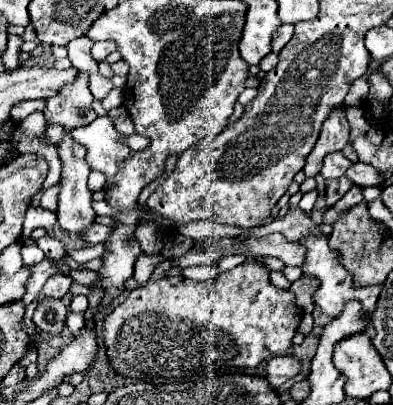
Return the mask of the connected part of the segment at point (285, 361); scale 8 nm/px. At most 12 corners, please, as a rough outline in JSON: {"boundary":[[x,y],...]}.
{"boundary":[[292,355],[272,357],[266,381],[276,389],[296,377],[300,363]]}

